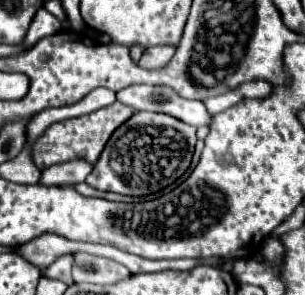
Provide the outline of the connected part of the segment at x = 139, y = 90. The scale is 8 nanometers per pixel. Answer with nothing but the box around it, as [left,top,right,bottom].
[116,85,212,127]

